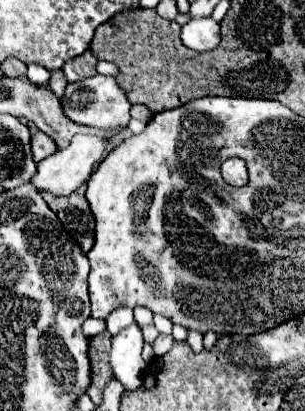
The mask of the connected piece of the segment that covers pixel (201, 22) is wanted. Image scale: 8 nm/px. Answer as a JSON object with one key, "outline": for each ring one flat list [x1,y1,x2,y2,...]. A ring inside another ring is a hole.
{"outline":[[211,17,189,21,181,27,181,41,193,51,211,51,221,41,219,23,215,23]]}

